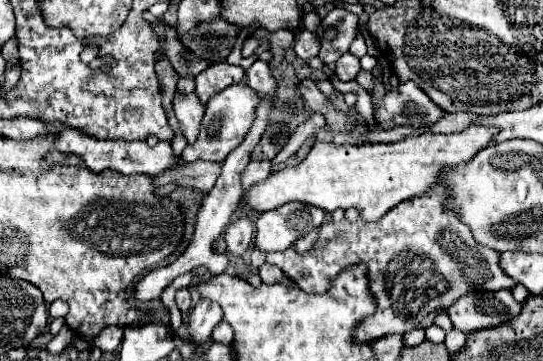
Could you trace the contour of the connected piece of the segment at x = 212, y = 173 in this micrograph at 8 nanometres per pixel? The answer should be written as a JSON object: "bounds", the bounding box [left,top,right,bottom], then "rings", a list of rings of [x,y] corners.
{"bounds":[154,160,220,192],"rings":[[[196,160],[190,164],[184,164],[180,168],[170,168],[158,176],[154,176],[154,184],[178,184],[178,186],[190,186],[200,192],[210,192],[216,178],[220,174],[220,164],[218,162],[206,162],[206,160]]]}

